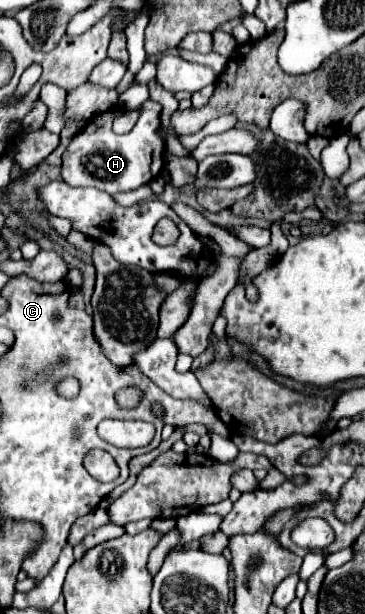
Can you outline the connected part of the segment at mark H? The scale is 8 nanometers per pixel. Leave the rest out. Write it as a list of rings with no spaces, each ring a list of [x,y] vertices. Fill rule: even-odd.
[[[144,102],[140,106],[142,114],[136,122],[136,126],[128,134],[116,134],[112,130],[112,120],[122,114],[122,110],[114,108],[110,112],[94,116],[88,126],[78,132],[68,150],[62,156],[62,178],[74,186],[74,188],[98,188],[102,192],[106,190],[136,190],[150,180],[154,180],[164,166],[164,140],[158,134],[158,124],[160,124],[160,110],[162,106],[158,102]]]

